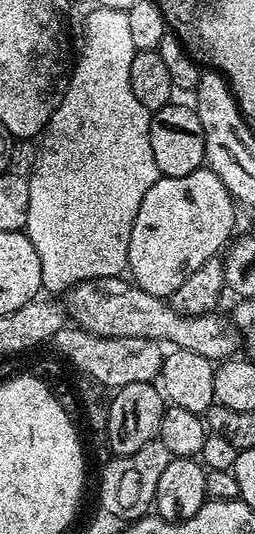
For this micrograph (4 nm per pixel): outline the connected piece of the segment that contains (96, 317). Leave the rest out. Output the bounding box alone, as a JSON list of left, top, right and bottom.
[64,276,234,361]

